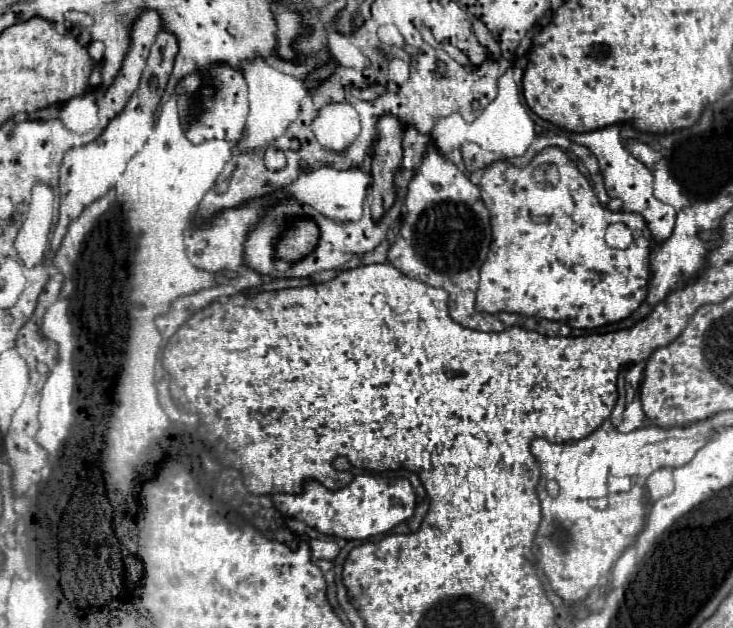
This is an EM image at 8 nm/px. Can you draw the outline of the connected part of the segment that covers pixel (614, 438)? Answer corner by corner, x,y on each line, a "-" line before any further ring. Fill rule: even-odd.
605,420
593,434
577,442
551,444
543,438
531,442
531,454
541,468
537,494
543,512
533,554
563,604
575,606
583,602
643,530
647,520
645,482
649,474
663,466
687,464
705,446
709,434
711,430
701,428
701,422
669,430
651,424
621,434
-
613,468
621,468
621,478
611,474

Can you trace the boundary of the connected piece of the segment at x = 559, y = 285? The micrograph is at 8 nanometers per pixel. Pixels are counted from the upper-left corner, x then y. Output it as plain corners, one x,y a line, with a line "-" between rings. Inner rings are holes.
545,148
527,166
521,168
507,160
493,162
485,168
479,188
493,220
493,240
487,260
481,266
481,282
475,298
475,308
479,312
515,312
523,316
565,322
567,326
579,330
593,330
629,318
645,300
651,252
651,234
645,226
645,220
639,214
611,212
601,206
587,178
563,150
-
539,168
544,170
546,181
539,180
-
543,214
549,216
547,222
537,224
531,220
531,216
-
613,222
627,224
639,240
633,240
633,244
625,250
607,246
605,230

